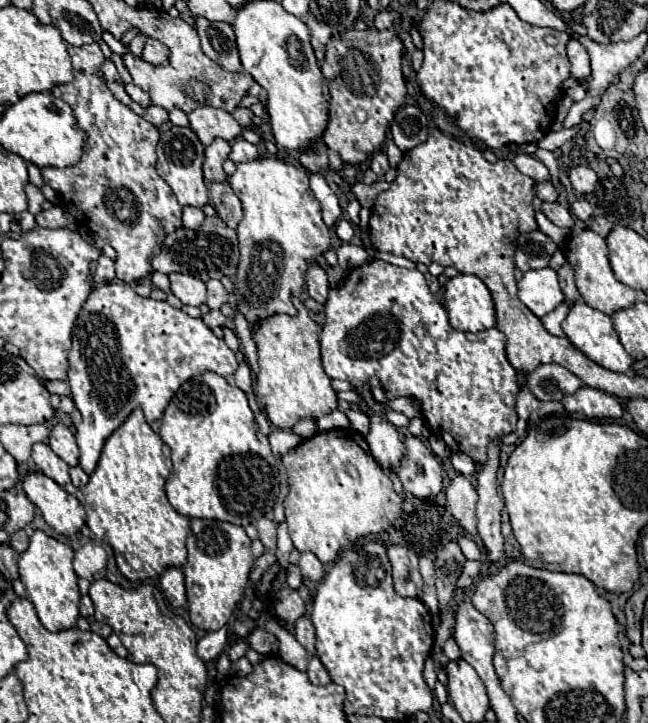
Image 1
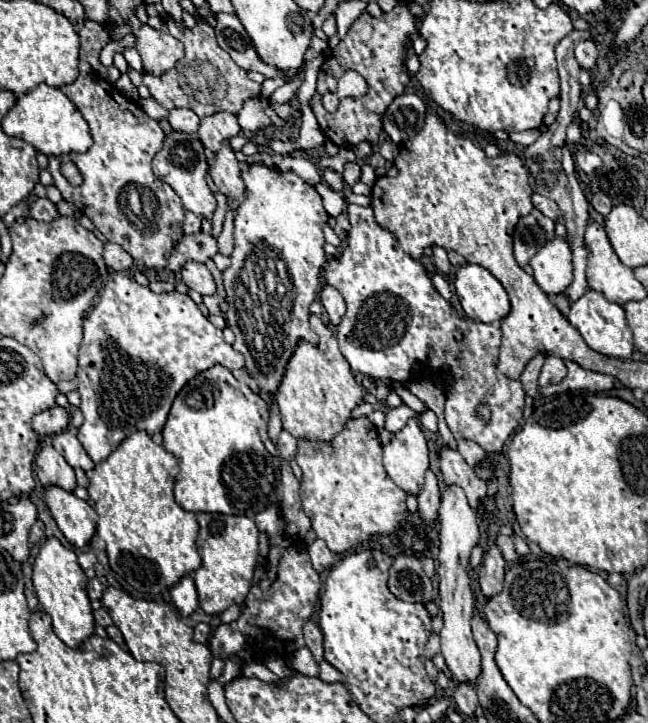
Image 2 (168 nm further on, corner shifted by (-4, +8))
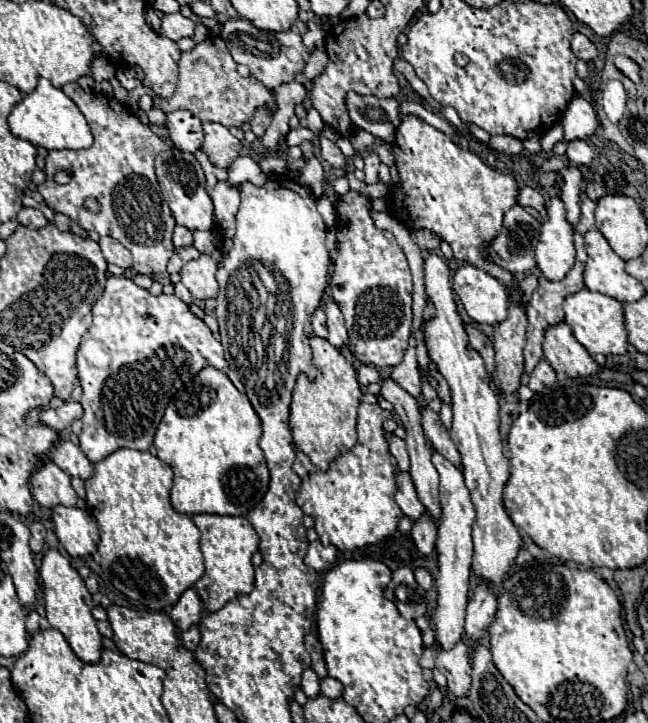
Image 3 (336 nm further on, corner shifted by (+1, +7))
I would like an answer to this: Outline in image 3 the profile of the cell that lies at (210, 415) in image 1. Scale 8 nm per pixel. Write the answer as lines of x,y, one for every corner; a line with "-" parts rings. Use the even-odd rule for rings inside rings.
206,366
202,368
192,382
176,394
176,398
168,404
164,418
156,430
154,446
158,450
158,458
166,462
174,470
174,486
172,486
172,506
180,514
226,514
226,516
246,516
266,494
268,490
268,468
264,454
258,446
262,436
262,426
250,400
236,390
236,386
226,378
224,372

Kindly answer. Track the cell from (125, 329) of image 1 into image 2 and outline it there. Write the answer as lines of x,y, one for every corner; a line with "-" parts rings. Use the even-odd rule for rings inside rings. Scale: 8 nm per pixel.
111,273
109,279
107,279
107,283
105,283
105,287
103,287
103,291
101,291
101,295
99,295
99,303
89,311
89,315
87,315
85,321
83,321
83,341
81,341
81,345
79,345
79,371
77,371
79,387
77,387
77,391
79,391
79,395
81,395
81,405
79,405
79,409
83,411
85,421
83,421
83,425
79,427
77,439
81,441
81,445
85,447
87,455
93,459
93,463
101,463
101,461
103,461
125,437
129,437
131,433
135,433
135,431
139,431
139,429
147,431
149,435
153,435
155,431
161,431
163,425
165,425
165,421
167,421
171,403
173,403
173,399
177,397
177,393
181,391
181,387
183,387
189,379
193,379
197,373
205,371
205,369
209,369
209,367
213,367
213,365
217,365
217,363
223,365
223,367
227,367
227,369
233,371
233,373
235,373
235,371
241,371
241,369
245,367
243,355
241,355
239,351
235,351
229,343
225,343
221,329
217,329
217,327
201,313
201,309
193,303
193,299
191,299
189,295
181,295
181,293
177,293
177,291
171,291
171,293
153,293
149,287
139,285
135,279
131,279
131,277
125,275
125,273

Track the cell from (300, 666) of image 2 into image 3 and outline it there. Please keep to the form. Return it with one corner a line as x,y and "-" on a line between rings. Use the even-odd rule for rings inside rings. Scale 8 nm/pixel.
306,668
302,674
302,690
308,698
316,698
320,694
320,678
316,676
316,672
312,668

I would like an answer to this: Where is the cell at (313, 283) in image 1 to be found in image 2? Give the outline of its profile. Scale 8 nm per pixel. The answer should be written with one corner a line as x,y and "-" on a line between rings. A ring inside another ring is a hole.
325,283
323,289
321,289
321,293
319,293
319,301
327,309
331,323
339,325
339,321
341,321
341,317
345,313
345,301
343,301
341,293
335,287
331,287
329,283

